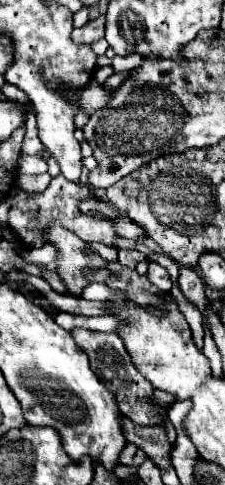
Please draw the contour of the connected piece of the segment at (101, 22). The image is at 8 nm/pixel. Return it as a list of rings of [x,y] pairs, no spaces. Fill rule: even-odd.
[[[99,16],[81,28],[73,28],[71,32],[71,40],[75,44],[93,44],[103,36],[105,36],[105,16]]]

